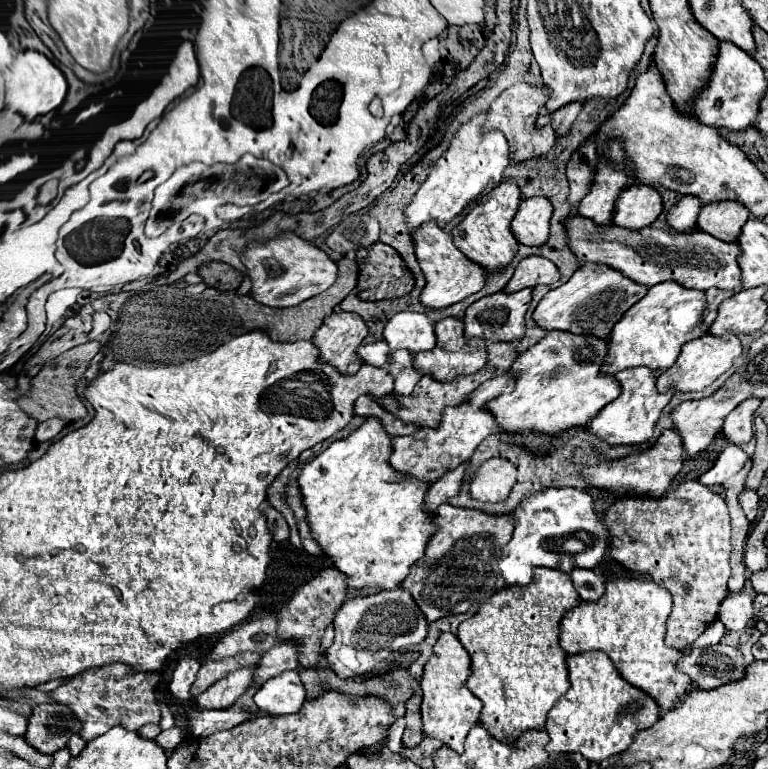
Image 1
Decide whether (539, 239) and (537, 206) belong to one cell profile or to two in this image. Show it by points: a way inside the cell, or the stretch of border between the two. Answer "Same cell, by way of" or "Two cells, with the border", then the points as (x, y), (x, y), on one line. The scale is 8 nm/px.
Same cell, by way of (544, 217)

